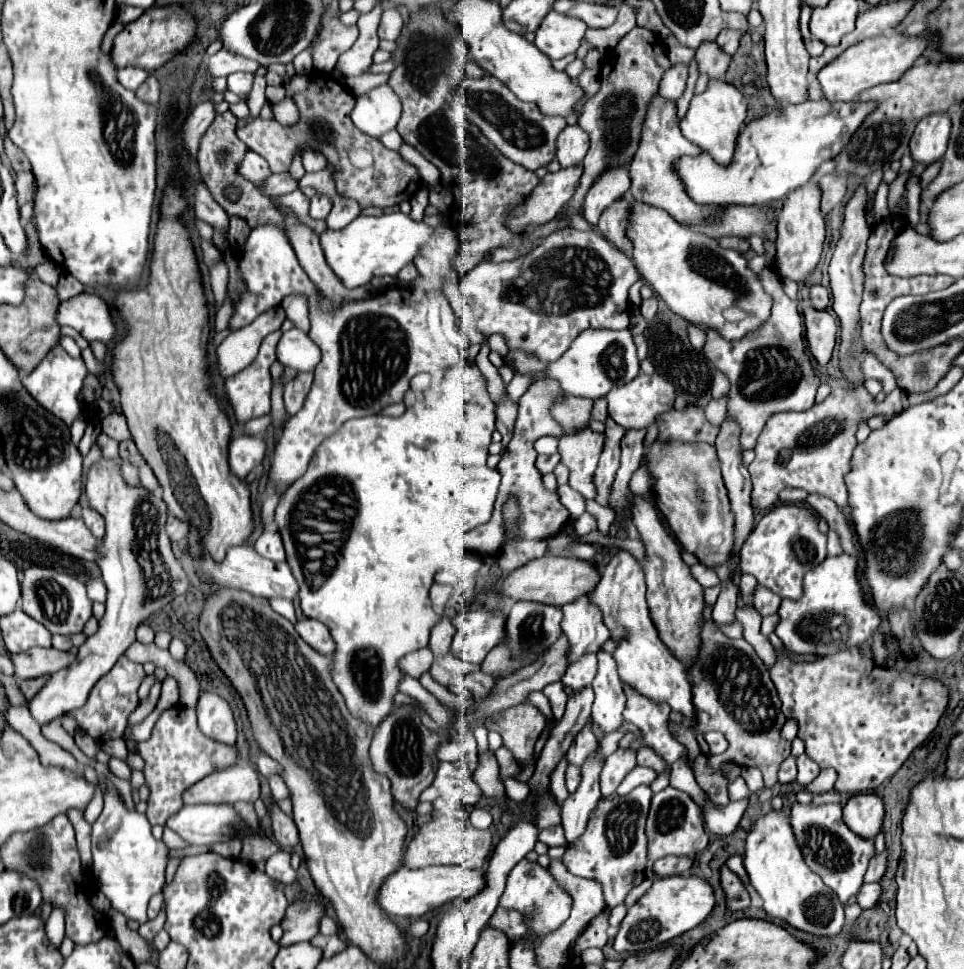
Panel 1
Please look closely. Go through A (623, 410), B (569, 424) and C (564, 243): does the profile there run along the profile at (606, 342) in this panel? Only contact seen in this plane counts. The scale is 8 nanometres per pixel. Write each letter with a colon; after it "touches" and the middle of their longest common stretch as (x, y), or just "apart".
A: touches (618, 386)
B: touches (579, 396)
C: touches (581, 333)

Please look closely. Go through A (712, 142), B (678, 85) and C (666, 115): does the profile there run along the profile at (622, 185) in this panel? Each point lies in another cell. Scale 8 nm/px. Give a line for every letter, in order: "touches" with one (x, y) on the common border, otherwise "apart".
A: apart
B: apart
C: touches (629, 179)

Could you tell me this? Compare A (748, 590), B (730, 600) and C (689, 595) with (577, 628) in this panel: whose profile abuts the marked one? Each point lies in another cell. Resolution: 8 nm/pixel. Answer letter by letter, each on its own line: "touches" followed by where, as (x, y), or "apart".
A: apart
B: apart
C: apart

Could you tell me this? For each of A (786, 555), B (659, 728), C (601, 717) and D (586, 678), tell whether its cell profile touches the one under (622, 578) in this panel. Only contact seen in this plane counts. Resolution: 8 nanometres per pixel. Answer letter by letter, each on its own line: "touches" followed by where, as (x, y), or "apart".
A: apart
B: touches (648, 697)
C: touches (617, 669)
D: apart

